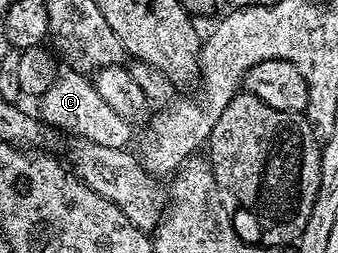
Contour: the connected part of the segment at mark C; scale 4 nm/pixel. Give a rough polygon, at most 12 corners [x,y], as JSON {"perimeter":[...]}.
{"perimeter":[[59,72],[40,97],[47,126],[103,147],[130,144],[131,122],[87,74]]}

